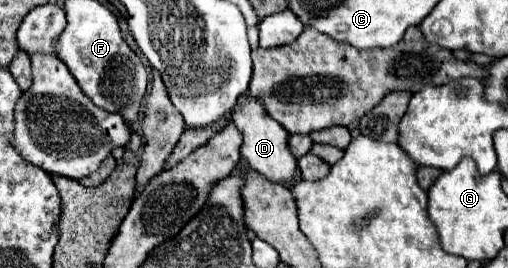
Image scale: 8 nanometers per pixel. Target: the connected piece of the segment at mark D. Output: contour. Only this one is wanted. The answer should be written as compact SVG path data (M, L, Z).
M247 95L239 97L239 103L233 113L233 123L243 133L241 157L247 161L247 165L257 173L261 173L271 183L289 185L297 171L297 159L289 153L289 143L287 143L289 133L265 113L259 101L249 101Z

